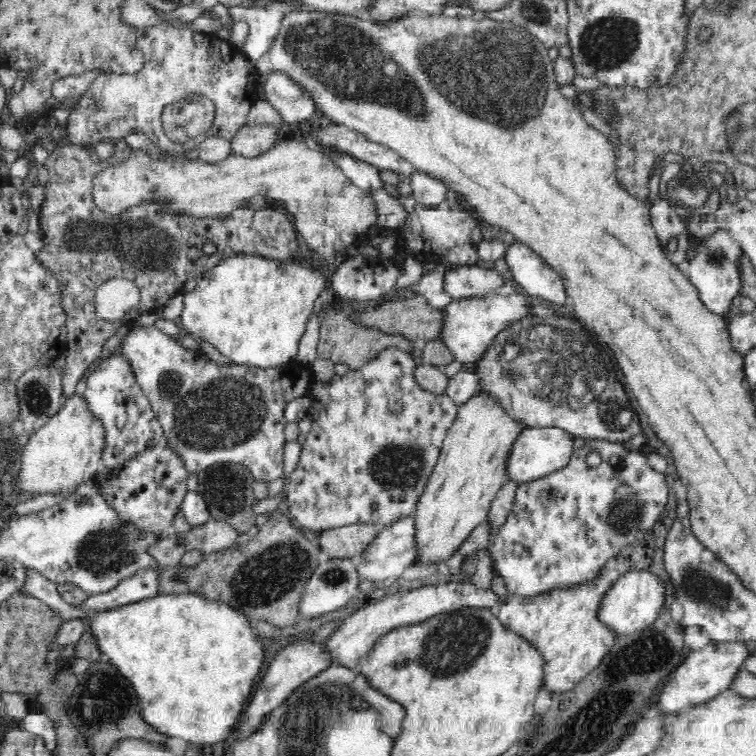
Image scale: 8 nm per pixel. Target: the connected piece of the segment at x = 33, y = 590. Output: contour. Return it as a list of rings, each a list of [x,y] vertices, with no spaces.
[[[25,569],[25,580],[20,583],[19,590],[42,599],[52,610],[59,612],[62,618],[66,620],[86,616],[81,606],[66,603],[64,598],[58,594],[56,583],[44,578],[37,570]]]

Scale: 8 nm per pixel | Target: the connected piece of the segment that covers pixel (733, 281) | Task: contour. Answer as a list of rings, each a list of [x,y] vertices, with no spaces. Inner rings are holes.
[[[718,228],[706,238],[694,238],[693,252],[683,268],[687,277],[698,290],[700,299],[710,311],[723,316],[730,315],[730,305],[736,296],[741,296],[744,277],[740,260],[744,258],[744,249],[734,239],[728,228]]]

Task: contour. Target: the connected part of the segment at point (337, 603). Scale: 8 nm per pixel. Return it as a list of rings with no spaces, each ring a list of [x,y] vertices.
[[[324,557],[318,568],[314,570],[312,578],[306,584],[306,592],[302,596],[301,616],[307,620],[320,619],[328,612],[337,610],[350,602],[350,598],[358,592],[361,574],[358,573],[358,557]]]

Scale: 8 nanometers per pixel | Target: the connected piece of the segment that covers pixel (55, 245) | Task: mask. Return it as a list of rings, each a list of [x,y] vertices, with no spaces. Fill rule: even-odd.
[[[126,140],[114,141],[114,154],[111,158],[102,160],[94,147],[79,147],[78,145],[62,146],[49,151],[45,166],[50,175],[48,185],[45,187],[44,202],[37,211],[39,234],[42,235],[42,248],[35,252],[38,262],[57,280],[58,294],[62,295],[62,309],[66,315],[66,340],[62,350],[66,355],[66,366],[62,372],[64,396],[68,398],[74,391],[76,384],[86,374],[94,360],[102,359],[102,346],[106,340],[113,336],[122,326],[130,326],[141,314],[158,314],[174,298],[175,294],[183,293],[184,284],[191,278],[199,280],[203,274],[212,268],[220,259],[230,254],[250,253],[271,259],[295,258],[298,242],[296,230],[292,225],[290,216],[274,209],[252,209],[242,206],[230,214],[216,216],[216,218],[197,218],[194,215],[178,213],[169,210],[170,203],[153,200],[146,204],[138,204],[132,208],[124,209],[118,214],[102,211],[93,200],[94,178],[108,167],[122,165],[126,160],[133,158],[133,150],[128,147]],[[212,240],[216,252],[206,255],[202,244]],[[115,278],[124,278],[134,281],[134,286],[140,290],[140,304],[134,306],[125,314],[124,320],[108,322],[98,318],[95,313],[95,288],[103,282]]]

